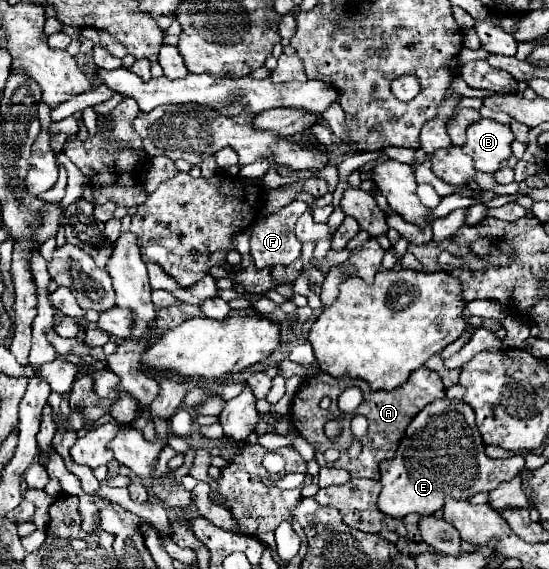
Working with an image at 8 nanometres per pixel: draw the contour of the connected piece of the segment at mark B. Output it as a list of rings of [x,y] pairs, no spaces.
[[[480,120],[474,122],[474,126],[470,126],[466,136],[468,140],[462,150],[474,160],[474,168],[478,172],[494,174],[496,170],[500,170],[502,162],[510,160],[512,156],[514,136],[508,124]]]

